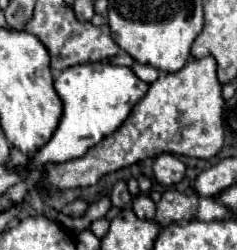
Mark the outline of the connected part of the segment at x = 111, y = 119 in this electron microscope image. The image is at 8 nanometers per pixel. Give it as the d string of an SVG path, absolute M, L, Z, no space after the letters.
M91 62L65 68L55 78L55 90L63 100L61 122L51 140L33 156L31 168L43 164L59 164L83 156L91 146L99 144L125 122L133 106L145 96L147 88L149 86L141 82L131 68L125 66Z

